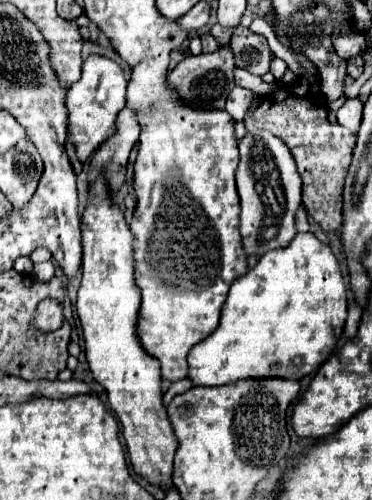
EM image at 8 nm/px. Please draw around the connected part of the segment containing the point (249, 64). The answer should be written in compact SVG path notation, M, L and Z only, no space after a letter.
M238 26L238 28L234 28L230 46L234 50L238 68L244 68L258 76L264 76L270 70L272 52L270 52L270 46L264 36Z

